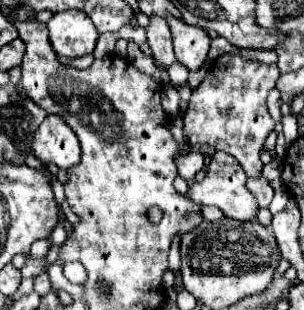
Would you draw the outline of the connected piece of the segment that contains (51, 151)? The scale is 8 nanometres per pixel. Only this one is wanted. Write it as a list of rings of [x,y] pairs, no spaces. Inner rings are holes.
[[[49,114],[45,122],[41,122],[33,138],[33,150],[39,162],[55,164],[63,170],[81,160],[81,146],[75,132],[57,114]]]

